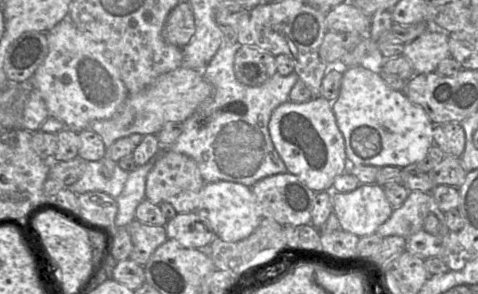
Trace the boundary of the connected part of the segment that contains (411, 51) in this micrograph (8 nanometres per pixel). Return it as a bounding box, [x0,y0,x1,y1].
[403,30,450,74]

